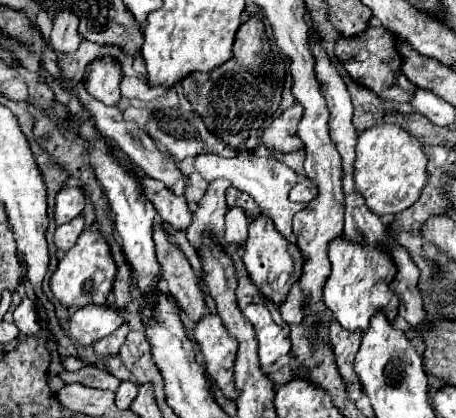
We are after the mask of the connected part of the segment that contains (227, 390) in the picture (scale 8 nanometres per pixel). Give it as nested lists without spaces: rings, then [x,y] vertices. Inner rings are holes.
[[[216,314],[204,316],[196,324],[194,334],[196,334],[196,342],[204,358],[208,376],[214,380],[216,388],[226,398],[236,400],[238,394],[234,386],[234,360],[236,360],[238,342],[228,334],[226,326]]]

